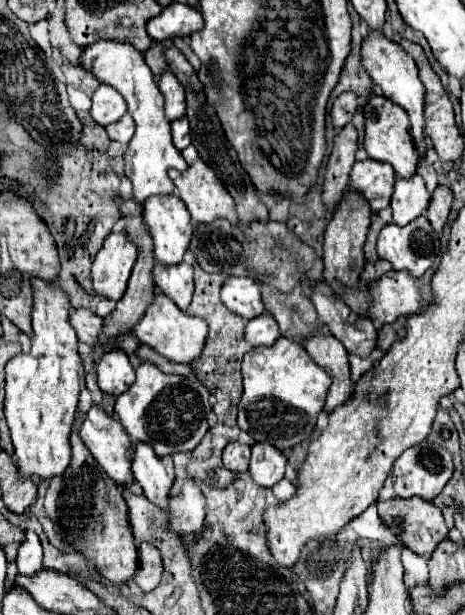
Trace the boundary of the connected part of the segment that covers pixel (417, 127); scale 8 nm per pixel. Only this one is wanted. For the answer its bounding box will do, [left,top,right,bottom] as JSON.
[361,32,425,148]

